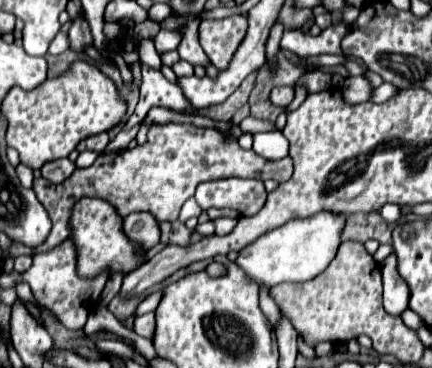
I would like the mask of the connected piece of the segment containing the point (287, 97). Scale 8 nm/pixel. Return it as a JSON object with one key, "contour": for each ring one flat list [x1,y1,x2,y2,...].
{"contour":[[278,86,278,88,272,90,270,100,272,100,272,104,286,108,294,100,294,88,292,86]]}

